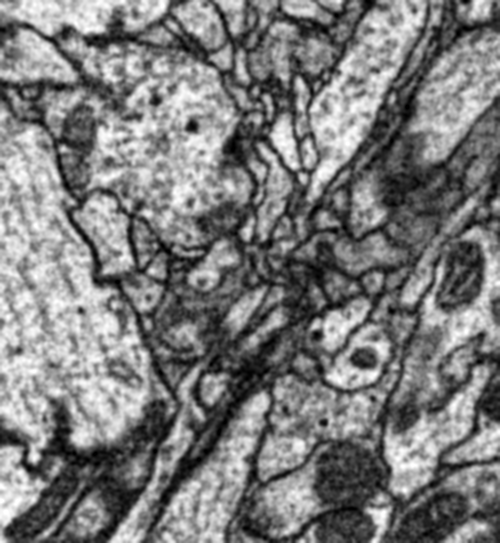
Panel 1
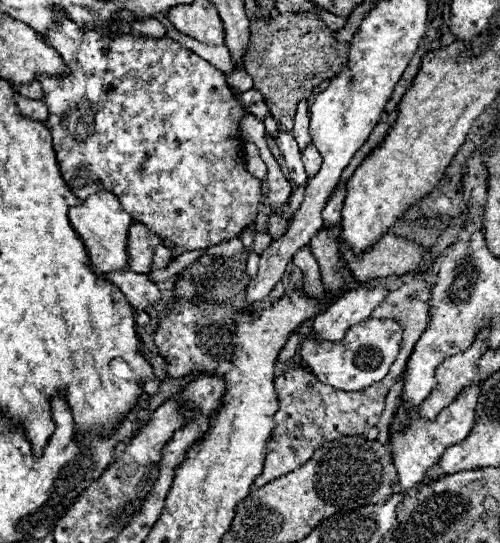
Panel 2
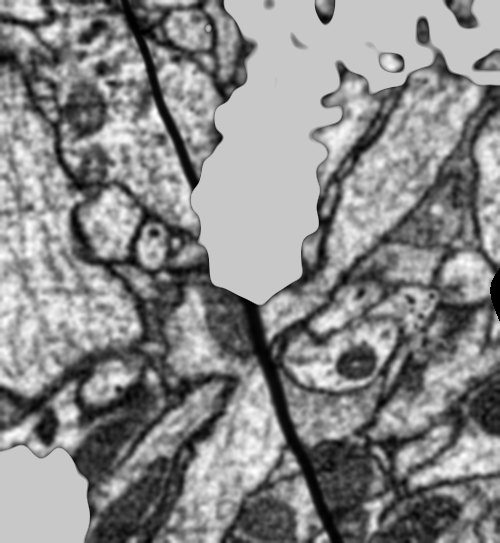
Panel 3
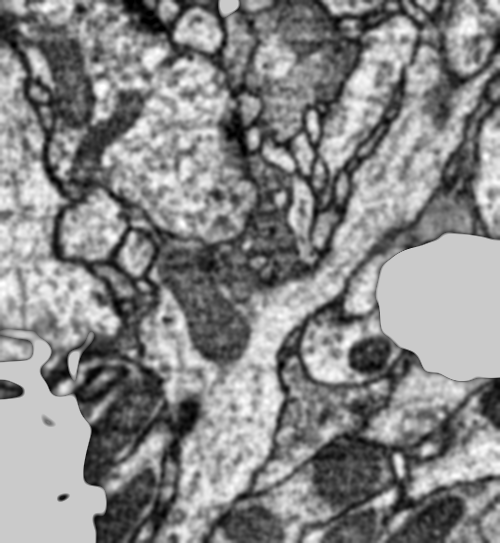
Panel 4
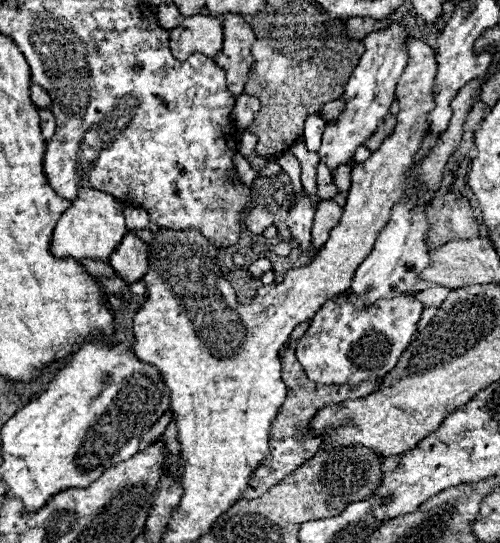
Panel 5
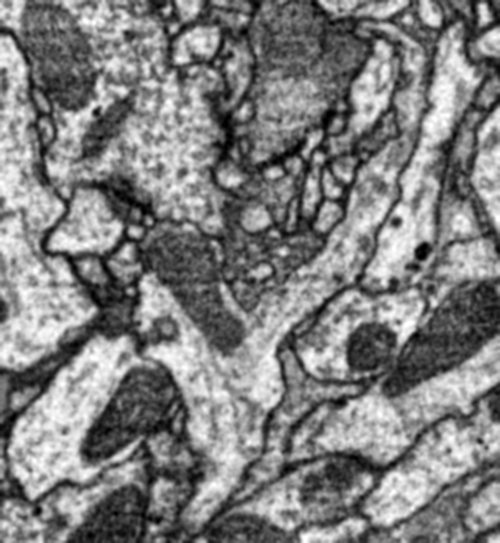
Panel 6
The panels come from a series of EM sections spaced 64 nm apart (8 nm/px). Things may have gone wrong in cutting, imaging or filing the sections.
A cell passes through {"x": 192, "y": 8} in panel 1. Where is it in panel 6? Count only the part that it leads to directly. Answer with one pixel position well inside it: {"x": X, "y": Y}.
{"x": 202, "y": 41}

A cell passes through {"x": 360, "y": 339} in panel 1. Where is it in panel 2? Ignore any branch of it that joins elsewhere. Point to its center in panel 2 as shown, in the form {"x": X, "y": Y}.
{"x": 364, "y": 359}

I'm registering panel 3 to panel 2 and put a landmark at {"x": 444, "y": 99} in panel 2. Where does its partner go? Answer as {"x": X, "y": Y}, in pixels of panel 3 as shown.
{"x": 440, "y": 101}

